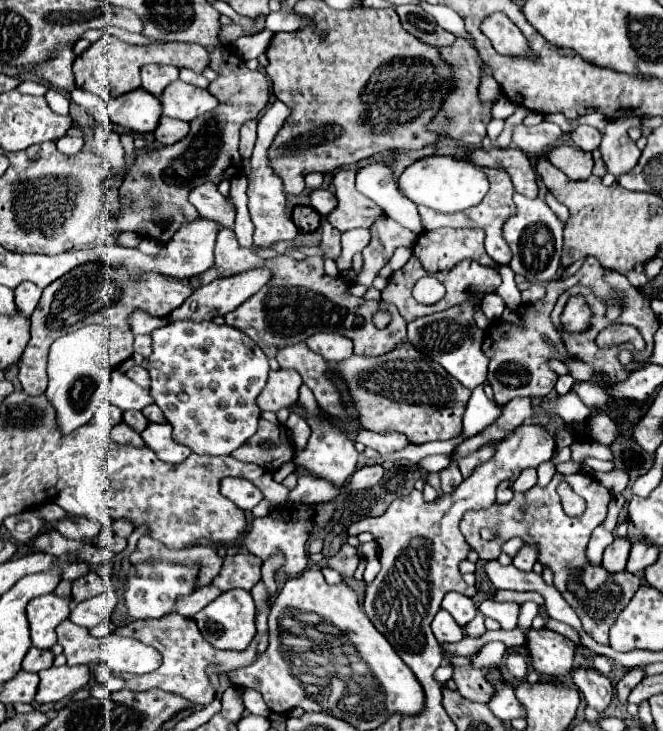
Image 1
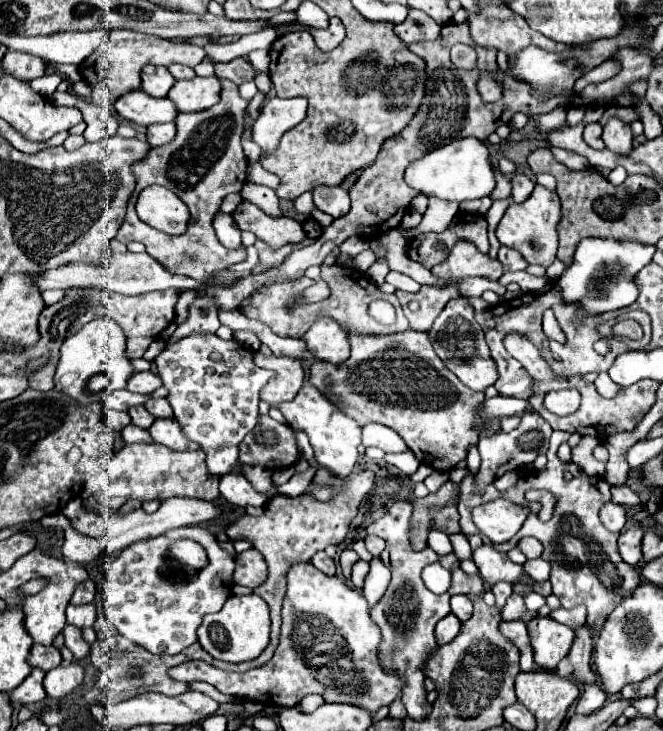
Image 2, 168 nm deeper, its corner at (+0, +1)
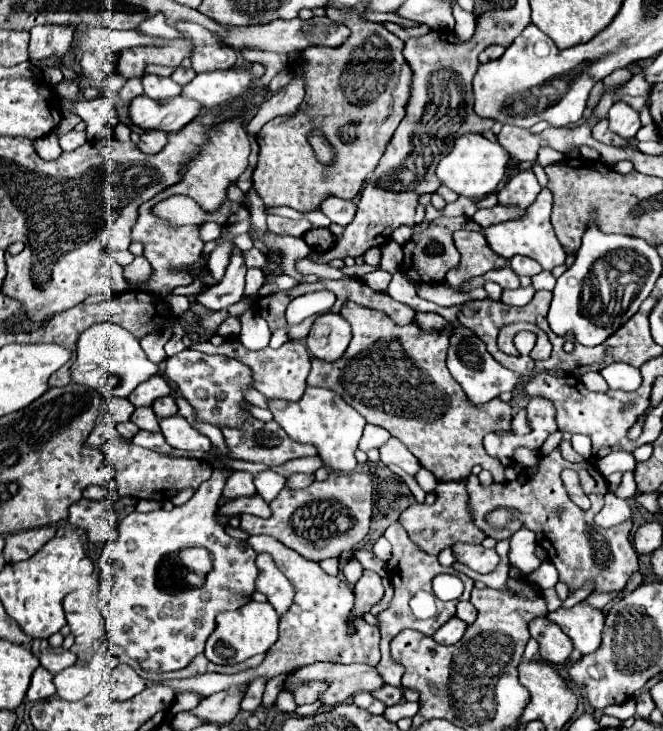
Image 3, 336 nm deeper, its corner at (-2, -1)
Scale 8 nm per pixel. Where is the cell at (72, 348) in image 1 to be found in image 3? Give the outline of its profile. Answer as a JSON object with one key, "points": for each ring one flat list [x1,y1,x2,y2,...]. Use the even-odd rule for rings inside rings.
{"points":[[94,324,86,332,82,332,78,340,78,356,72,364,72,382,84,384,92,390,98,390,106,398,112,396,128,396,138,384,150,380,158,366,148,360,142,352,140,342,124,328,116,324]]}

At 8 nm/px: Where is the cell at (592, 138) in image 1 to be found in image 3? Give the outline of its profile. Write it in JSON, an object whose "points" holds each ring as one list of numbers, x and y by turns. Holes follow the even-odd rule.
{"points":[[606,118,598,120,598,124,592,128,592,136,594,136,598,142,602,142,602,144,610,144,610,146,626,146,626,140,624,140,624,138,620,138,620,136,614,134,614,132,610,132,608,120,606,120]]}

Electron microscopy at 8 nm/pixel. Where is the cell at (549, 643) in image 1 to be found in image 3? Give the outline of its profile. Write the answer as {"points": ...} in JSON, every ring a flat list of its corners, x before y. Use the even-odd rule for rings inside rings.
{"points":[[536,618,530,622,530,634,532,638,540,644,540,656,542,660,550,664,562,664,570,658,572,640,558,628,558,624,546,620,546,618]]}

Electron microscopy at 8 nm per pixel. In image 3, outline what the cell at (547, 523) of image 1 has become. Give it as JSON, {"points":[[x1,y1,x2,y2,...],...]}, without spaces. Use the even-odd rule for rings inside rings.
{"points":[[556,448,550,454,540,456,534,468,524,468,514,482,492,484,484,488,480,486,478,478,472,474,468,476,466,484,468,484,468,494,470,494,470,508,472,508,478,528,486,530,486,534,496,540,510,538,514,530,522,526,536,532,536,542,546,550,550,562,556,566,560,574,560,582,566,582,570,586,570,592,578,590,586,580,594,580,596,592,612,592,612,590,622,592,628,578,638,570,638,554,634,552,632,542,630,542,632,520,626,520,626,524,618,524,608,530,594,524,594,516,604,506,604,494,608,490,608,484,604,476,590,462,578,462,578,464,566,462,560,456,560,450],[564,468,572,468,578,472,580,484,592,502,590,510,580,510,568,498,566,488,560,480,560,472],[498,504,510,504,518,512,512,524,504,528,494,528,486,522,486,516,492,510,496,510]]}

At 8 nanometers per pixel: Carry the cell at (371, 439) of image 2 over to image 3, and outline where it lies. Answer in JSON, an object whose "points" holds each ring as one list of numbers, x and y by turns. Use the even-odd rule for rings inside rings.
{"points":[[366,424,364,436,362,436,362,440,360,440,360,450,366,452,366,450,370,450,370,448,380,448,388,438,390,438,390,434,388,434,384,428]]}

